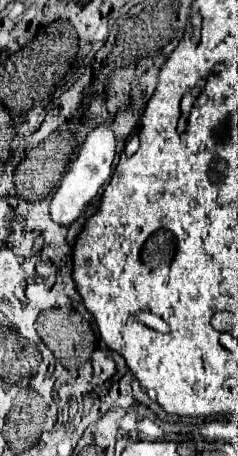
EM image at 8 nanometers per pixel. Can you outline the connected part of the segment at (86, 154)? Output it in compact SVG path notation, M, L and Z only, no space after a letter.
M97 126L81 144L81 150L77 154L77 158L71 162L67 174L63 176L59 188L53 194L51 200L51 218L59 224L71 224L75 222L83 210L87 208L87 204L95 198L95 194L99 192L99 188L103 186L103 182L111 176L111 164L115 158L115 136L111 132L109 126Z

